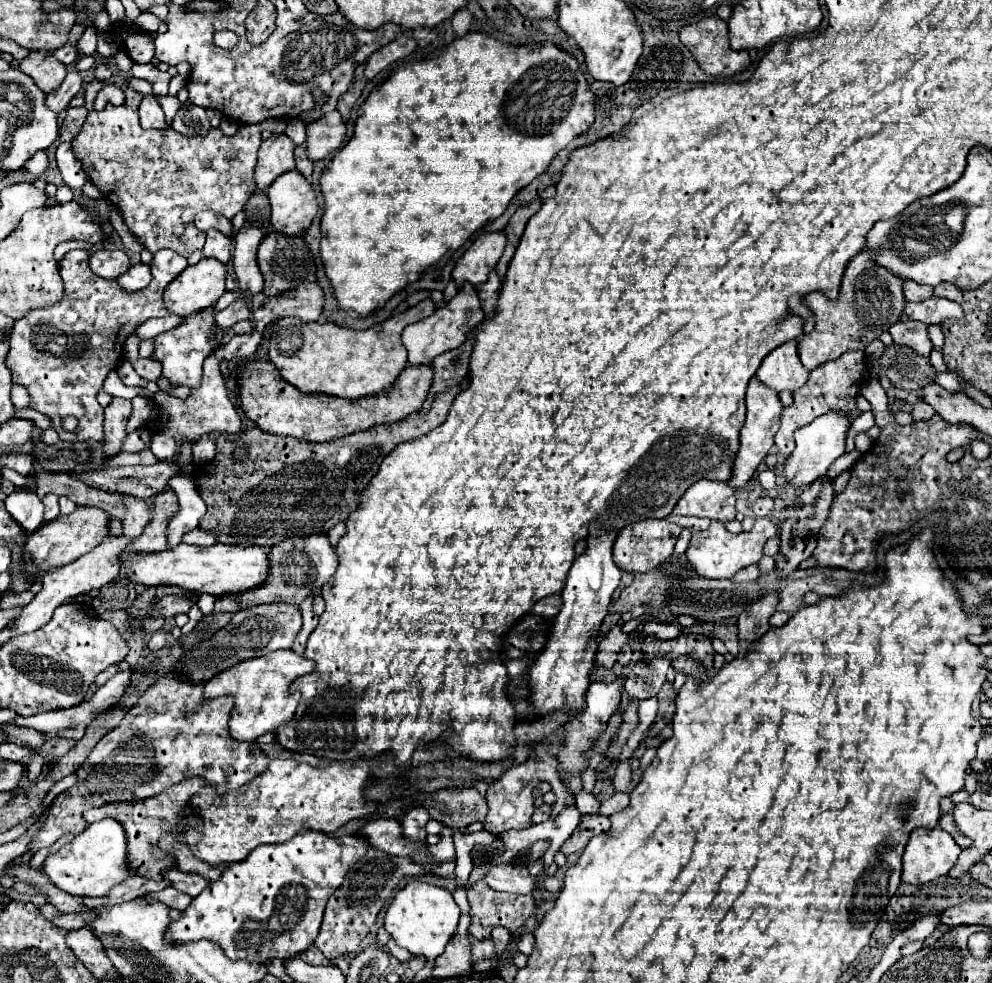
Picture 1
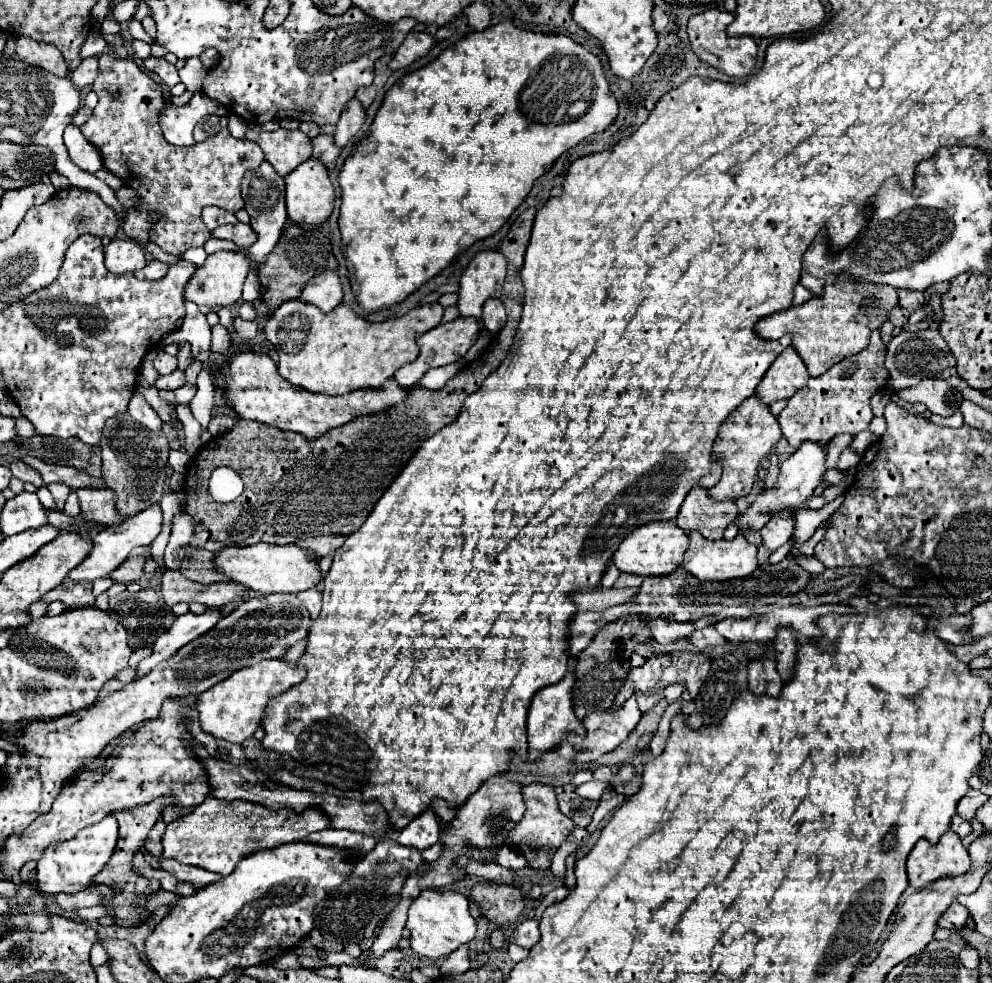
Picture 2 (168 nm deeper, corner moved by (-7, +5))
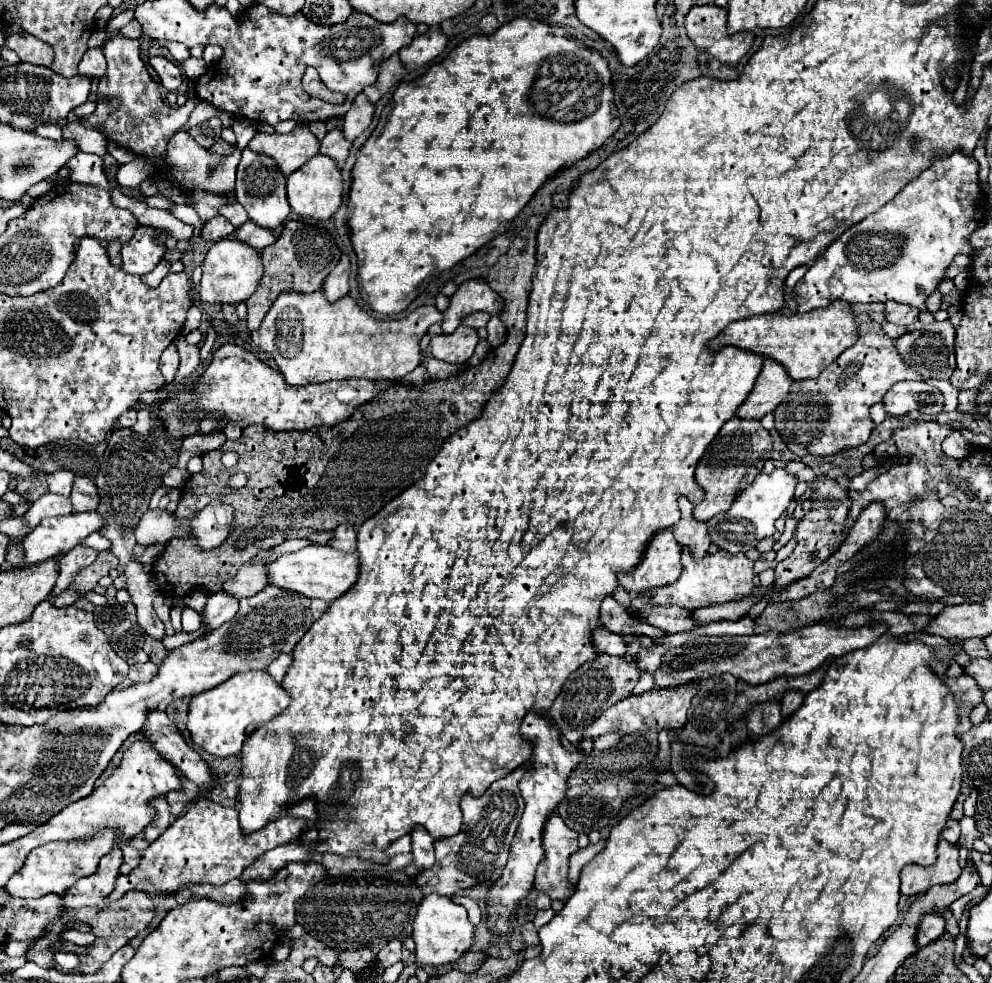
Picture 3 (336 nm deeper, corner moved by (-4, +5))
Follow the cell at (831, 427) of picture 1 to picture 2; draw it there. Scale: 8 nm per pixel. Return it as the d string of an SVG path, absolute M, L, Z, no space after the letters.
M803 441L801 447L787 459L781 463L781 473L779 473L779 479L775 483L773 489L767 489L763 495L757 497L757 501L745 511L741 513L741 523L739 523L739 529L761 529L767 521L769 521L769 515L767 511L779 511L779 509L797 509L797 507L803 507L805 501L809 501L813 495L815 495L815 489L823 483L823 475L827 473L827 467L825 467L825 459L827 459L827 449L829 445L825 443L819 443L819 441Z

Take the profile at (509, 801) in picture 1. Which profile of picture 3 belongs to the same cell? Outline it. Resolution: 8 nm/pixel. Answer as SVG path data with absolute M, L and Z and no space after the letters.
M556 813L546 821L544 851L544 861L536 871L536 889L546 891L550 899L566 901L574 893L574 885L568 879L568 861L578 851L578 833L566 827Z

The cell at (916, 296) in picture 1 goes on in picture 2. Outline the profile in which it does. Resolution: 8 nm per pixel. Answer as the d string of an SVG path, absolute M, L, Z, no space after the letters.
M901 289L899 291L899 299L901 299L899 301L901 307L915 311L915 309L919 309L925 303L925 293L923 291L907 291L907 289Z

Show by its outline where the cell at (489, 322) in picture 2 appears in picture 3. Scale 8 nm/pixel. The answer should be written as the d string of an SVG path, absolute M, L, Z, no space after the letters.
M492 317L488 321L486 329L488 329L488 343L492 347L498 347L498 345L502 345L506 341L506 327L502 325L502 321L498 317Z

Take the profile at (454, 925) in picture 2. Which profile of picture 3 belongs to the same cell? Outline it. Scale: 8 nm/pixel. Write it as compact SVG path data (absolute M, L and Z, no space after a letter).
M428 895L420 905L414 919L412 939L416 943L416 963L422 967L428 965L446 965L458 961L474 943L474 925L468 921L468 913L462 905L456 905L450 897Z

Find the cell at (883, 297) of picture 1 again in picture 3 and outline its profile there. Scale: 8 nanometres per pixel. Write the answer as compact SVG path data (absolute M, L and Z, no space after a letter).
M834 301L832 305L824 307L824 309L814 309L812 313L804 313L804 317L800 315L792 315L792 317L784 317L780 313L766 313L766 315L752 315L748 319L740 319L732 325L728 325L710 345L714 351L726 347L726 345L734 345L738 349L744 351L752 351L752 353L762 353L762 357L780 361L780 365L786 369L788 377L792 377L794 381L798 379L812 379L818 377L832 361L838 359L838 355L848 349L848 345L852 345L852 339L856 339L856 321L854 315L850 313L850 305L844 305L844 301Z

